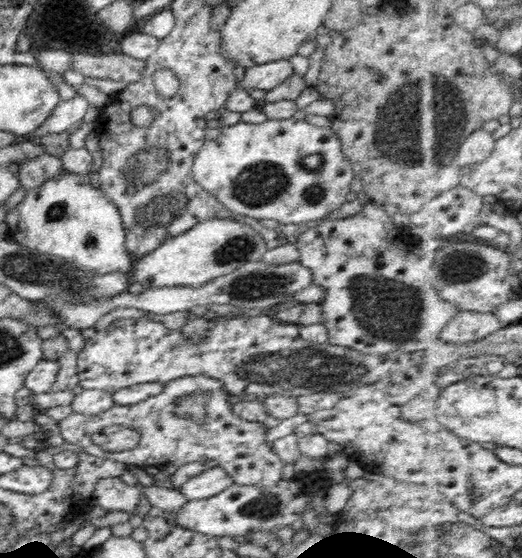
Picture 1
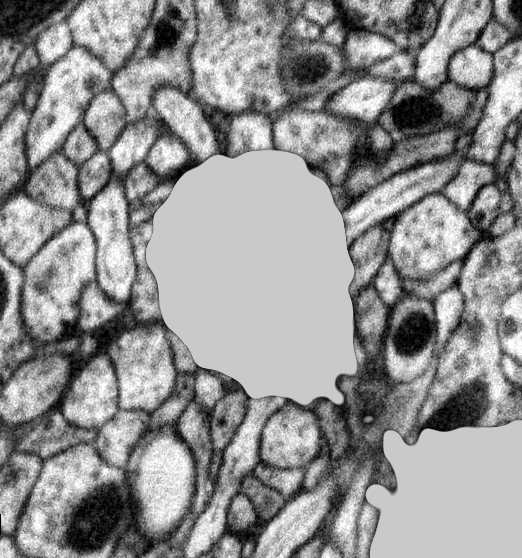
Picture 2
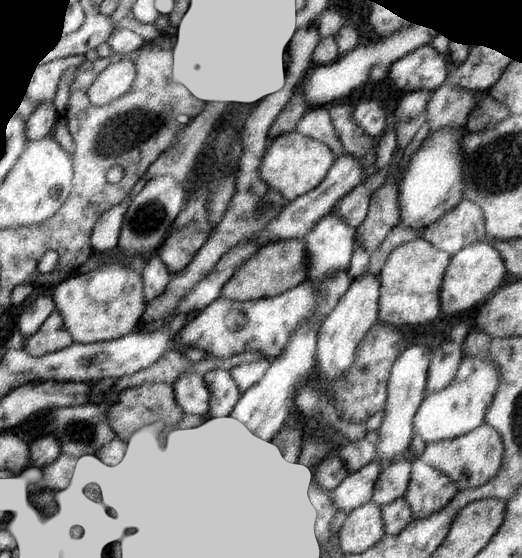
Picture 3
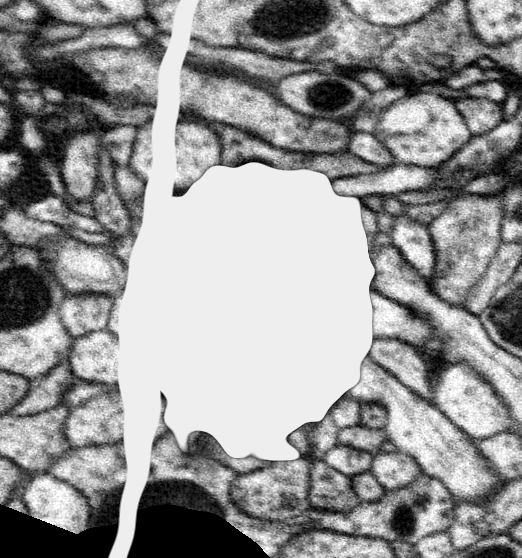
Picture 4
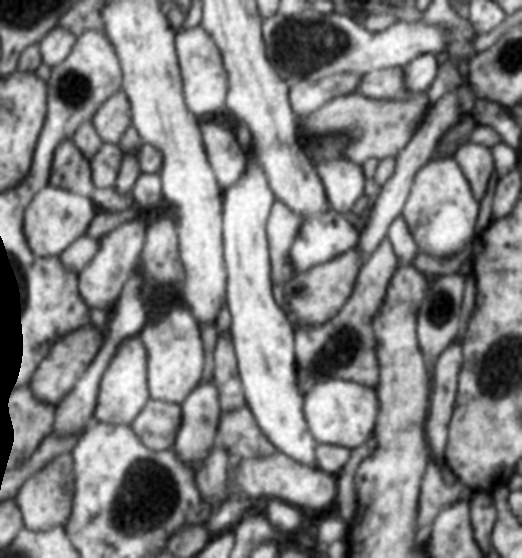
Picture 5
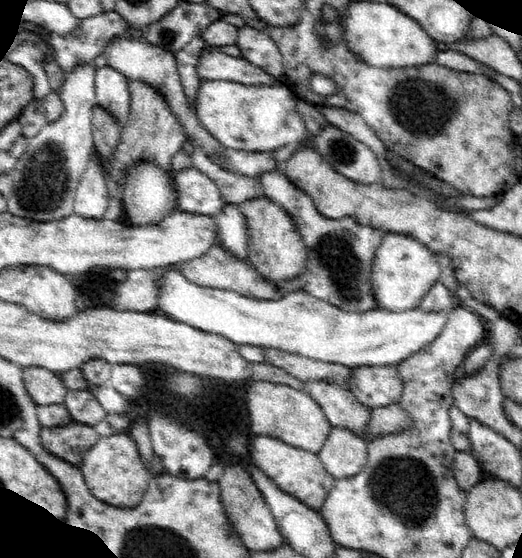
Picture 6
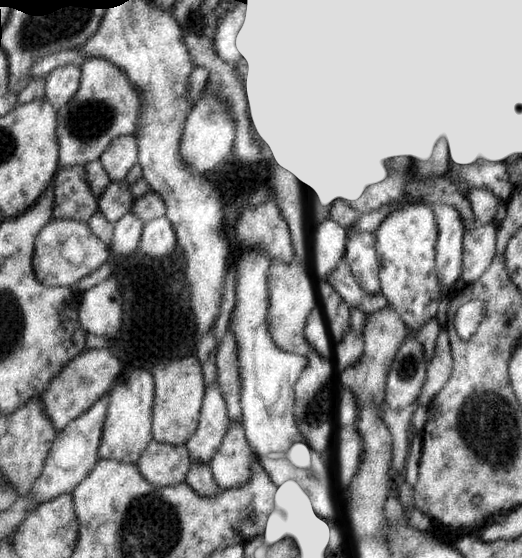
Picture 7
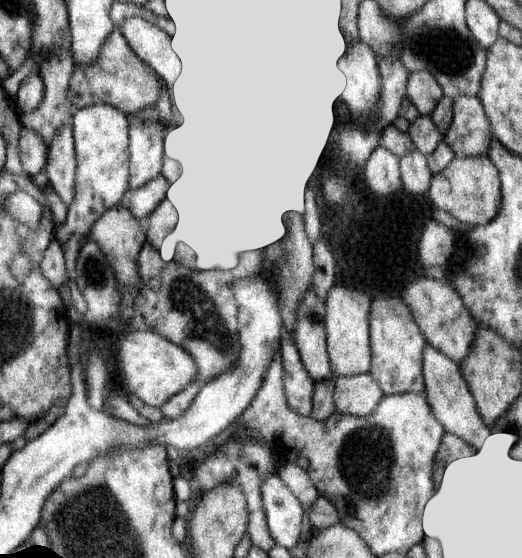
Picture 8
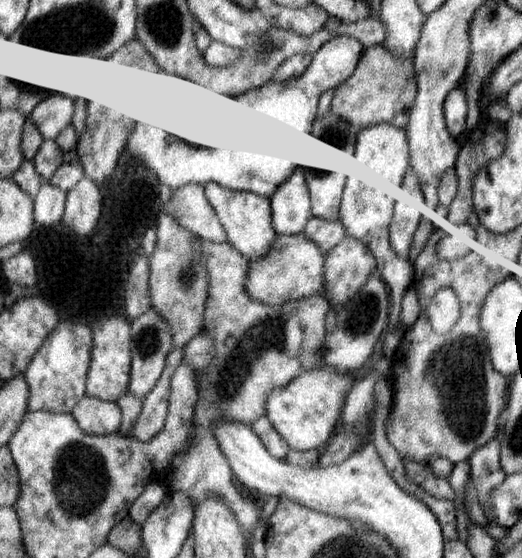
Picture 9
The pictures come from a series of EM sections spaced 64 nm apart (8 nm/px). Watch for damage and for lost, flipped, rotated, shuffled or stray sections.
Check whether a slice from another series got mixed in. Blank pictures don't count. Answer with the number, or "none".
1

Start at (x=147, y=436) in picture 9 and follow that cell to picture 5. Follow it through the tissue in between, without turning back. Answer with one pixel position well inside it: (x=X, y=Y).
(x=239, y=432)

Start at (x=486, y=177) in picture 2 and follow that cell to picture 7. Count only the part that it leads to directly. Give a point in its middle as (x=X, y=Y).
(x=451, y=247)

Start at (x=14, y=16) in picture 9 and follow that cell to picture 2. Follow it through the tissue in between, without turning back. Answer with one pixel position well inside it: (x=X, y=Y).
(x=58, y=40)

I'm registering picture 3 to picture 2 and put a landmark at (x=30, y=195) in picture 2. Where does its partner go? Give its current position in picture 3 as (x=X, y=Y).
(x=459, y=486)

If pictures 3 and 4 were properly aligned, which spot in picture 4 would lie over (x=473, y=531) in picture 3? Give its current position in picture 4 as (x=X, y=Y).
(x=325, y=551)

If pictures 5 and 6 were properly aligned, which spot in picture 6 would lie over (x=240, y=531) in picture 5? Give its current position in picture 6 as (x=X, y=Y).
(x=474, y=417)

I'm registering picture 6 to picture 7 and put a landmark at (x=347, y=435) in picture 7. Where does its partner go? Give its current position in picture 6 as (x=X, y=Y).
(x=387, y=235)

